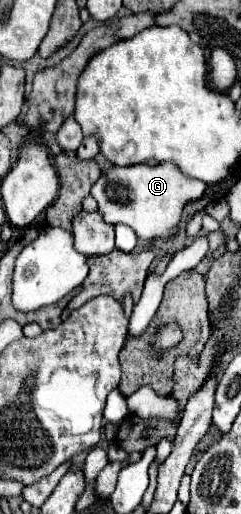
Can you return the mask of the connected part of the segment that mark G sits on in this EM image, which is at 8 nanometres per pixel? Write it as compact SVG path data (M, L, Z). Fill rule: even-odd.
M135 164L135 166L111 166L91 188L91 196L99 204L99 212L103 212L103 218L109 224L123 222L131 226L137 236L141 238L161 238L161 240L171 240L179 232L179 220L181 220L181 210L187 202L199 200L205 192L207 184L203 184L197 178L183 176L173 164L159 164L159 166L147 166L147 164ZM115 188L125 188L127 190L127 200L113 200L113 194L117 192Z

